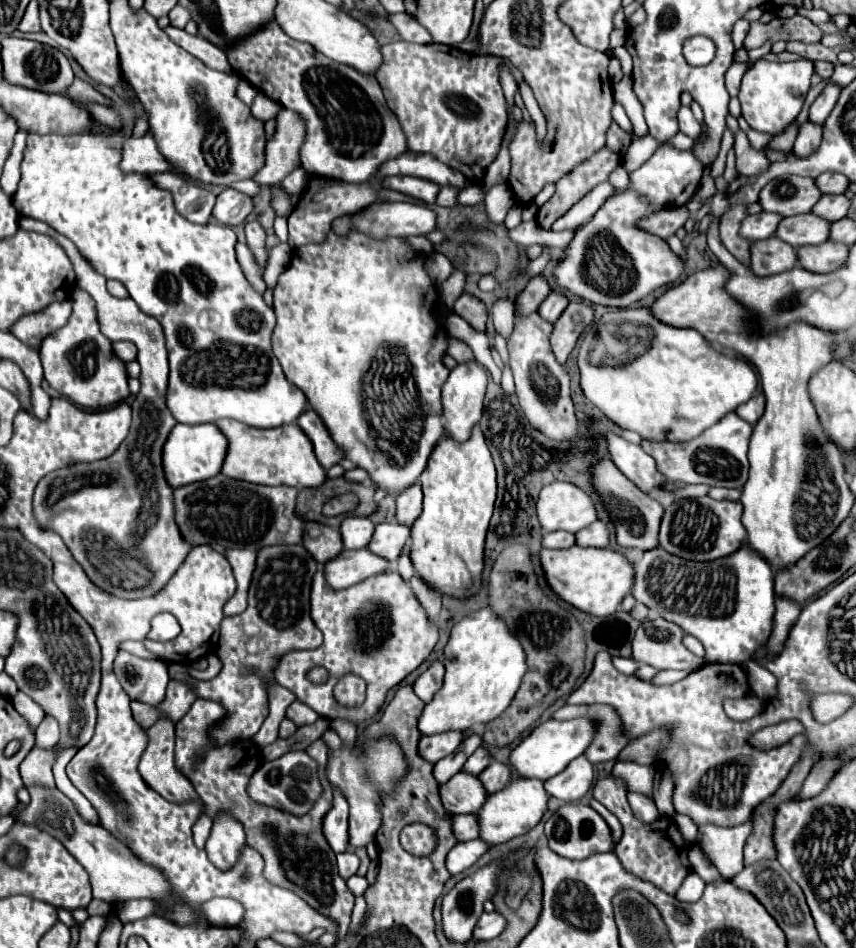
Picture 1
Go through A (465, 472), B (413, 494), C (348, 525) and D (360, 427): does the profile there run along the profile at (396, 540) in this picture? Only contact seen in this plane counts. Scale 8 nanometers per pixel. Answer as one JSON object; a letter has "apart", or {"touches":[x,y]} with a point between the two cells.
{"A":{"touches":[409,537]},"B":{"touches":[403,524]},"C":{"touches":[371,536]},"D":"apart"}

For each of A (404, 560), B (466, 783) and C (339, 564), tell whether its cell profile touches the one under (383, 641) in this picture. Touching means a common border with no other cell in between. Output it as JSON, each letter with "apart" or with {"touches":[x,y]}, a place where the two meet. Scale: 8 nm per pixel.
{"A":{"touches":[400,574]},"B":"apart","C":{"touches":[352,584]}}

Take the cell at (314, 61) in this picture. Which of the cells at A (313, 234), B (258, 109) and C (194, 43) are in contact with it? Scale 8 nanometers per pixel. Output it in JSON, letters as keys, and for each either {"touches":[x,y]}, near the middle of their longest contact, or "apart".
{"A":{"touches":[338,179]},"B":{"touches":[271,98]},"C":{"touches":[229,62]}}

